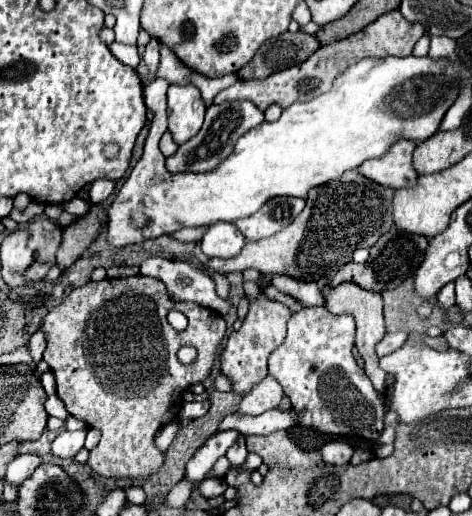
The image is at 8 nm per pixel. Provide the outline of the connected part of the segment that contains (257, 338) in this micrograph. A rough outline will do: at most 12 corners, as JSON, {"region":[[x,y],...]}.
{"region":[[260,294],[230,334],[221,372],[244,396],[268,374],[292,312]]}

